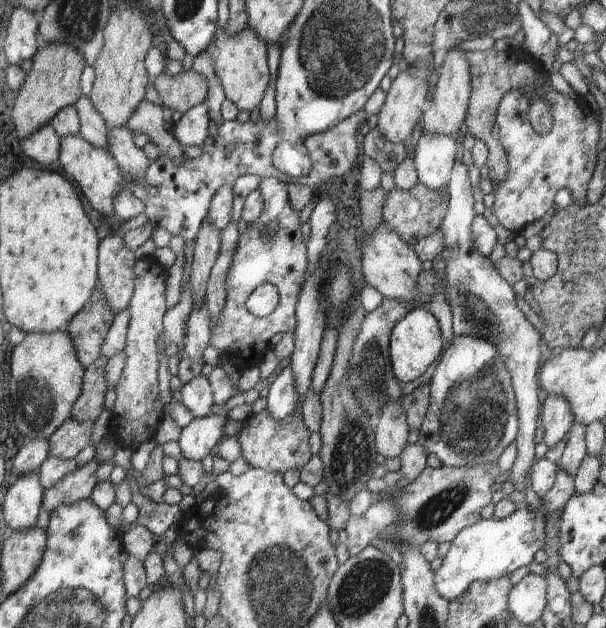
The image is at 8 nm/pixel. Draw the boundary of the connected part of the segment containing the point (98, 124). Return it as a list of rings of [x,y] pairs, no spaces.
[[[82,94],[74,106],[81,124],[79,133],[82,135],[82,139],[88,140],[90,145],[104,149],[108,155],[111,155],[110,147],[108,147],[108,127],[100,113],[94,111],[94,105],[90,105],[90,103],[92,101],[88,101],[88,96]]]

